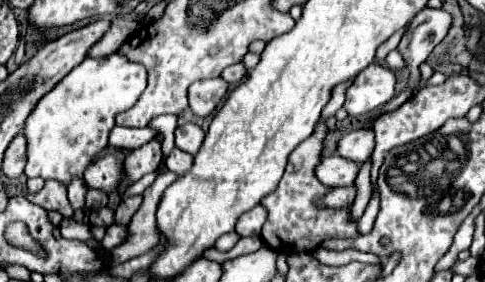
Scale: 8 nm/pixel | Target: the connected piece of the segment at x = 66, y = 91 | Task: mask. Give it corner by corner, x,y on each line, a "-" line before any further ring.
113,54
103,60
85,58
51,92
47,92
29,114
23,136
27,140
27,178
57,180
65,186
73,178
83,180
85,168
107,146
107,136
119,112
135,106
147,86
147,70
141,64

